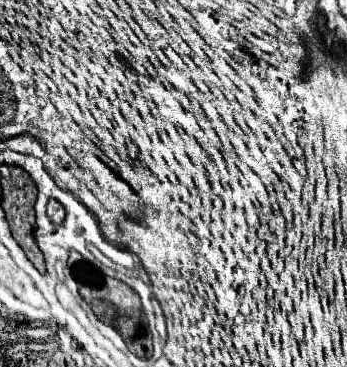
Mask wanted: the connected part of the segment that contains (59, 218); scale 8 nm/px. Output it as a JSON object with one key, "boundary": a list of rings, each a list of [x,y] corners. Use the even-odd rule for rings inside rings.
{"boundary":[[[50,199],[48,201],[48,207],[46,207],[46,211],[48,211],[48,217],[50,217],[50,221],[52,223],[62,223],[64,221],[64,207],[56,201],[56,199]]]}

